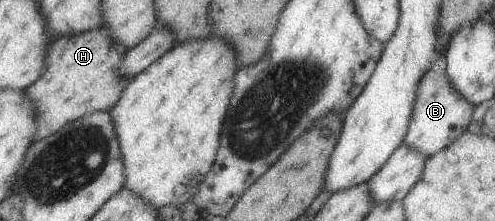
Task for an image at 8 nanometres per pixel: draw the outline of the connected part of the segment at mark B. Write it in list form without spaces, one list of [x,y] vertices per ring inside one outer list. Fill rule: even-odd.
[[[440,56],[432,68],[424,74],[418,92],[414,98],[414,108],[408,124],[408,132],[404,136],[404,146],[414,148],[414,152],[420,152],[422,156],[430,157],[440,150],[448,148],[454,140],[462,136],[462,132],[468,129],[468,124],[472,122],[475,106],[468,100],[464,100],[450,84],[446,76],[447,61],[445,56]]]

